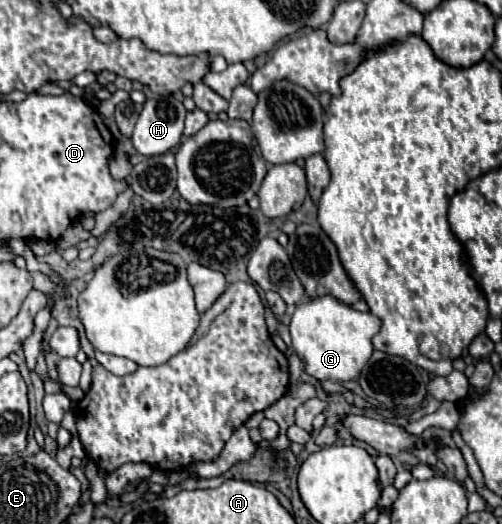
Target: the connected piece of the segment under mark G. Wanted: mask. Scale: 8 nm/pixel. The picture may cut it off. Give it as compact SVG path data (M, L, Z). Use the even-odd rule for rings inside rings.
M327 296L327 298L315 298L315 300L299 304L291 316L289 330L291 330L291 338L293 338L293 346L297 350L297 356L303 360L307 374L311 374L317 380L351 382L351 380L359 378L363 366L367 364L367 358L371 358L371 352L373 352L371 340L381 330L381 320L369 312L357 312L357 310L337 302L335 298Z

